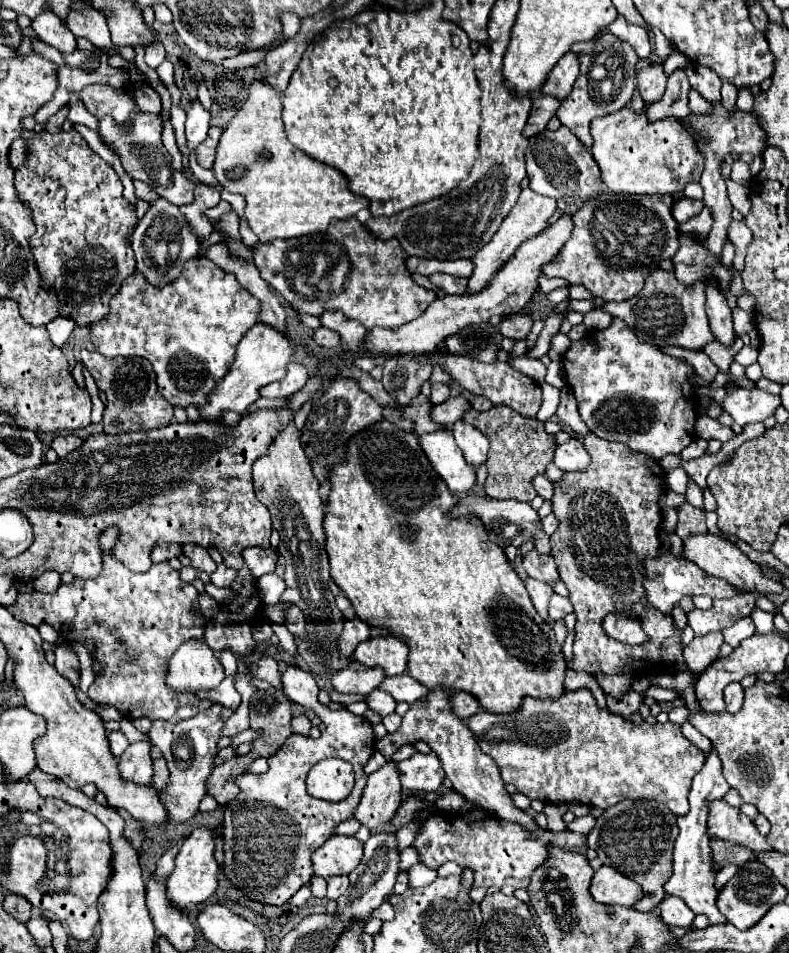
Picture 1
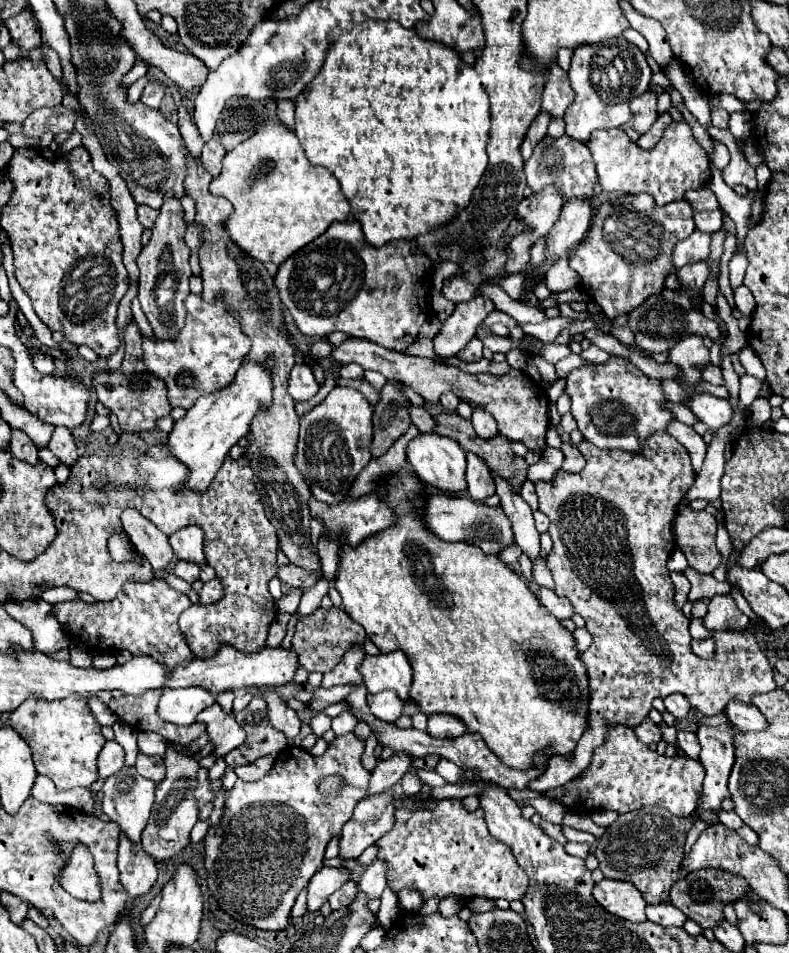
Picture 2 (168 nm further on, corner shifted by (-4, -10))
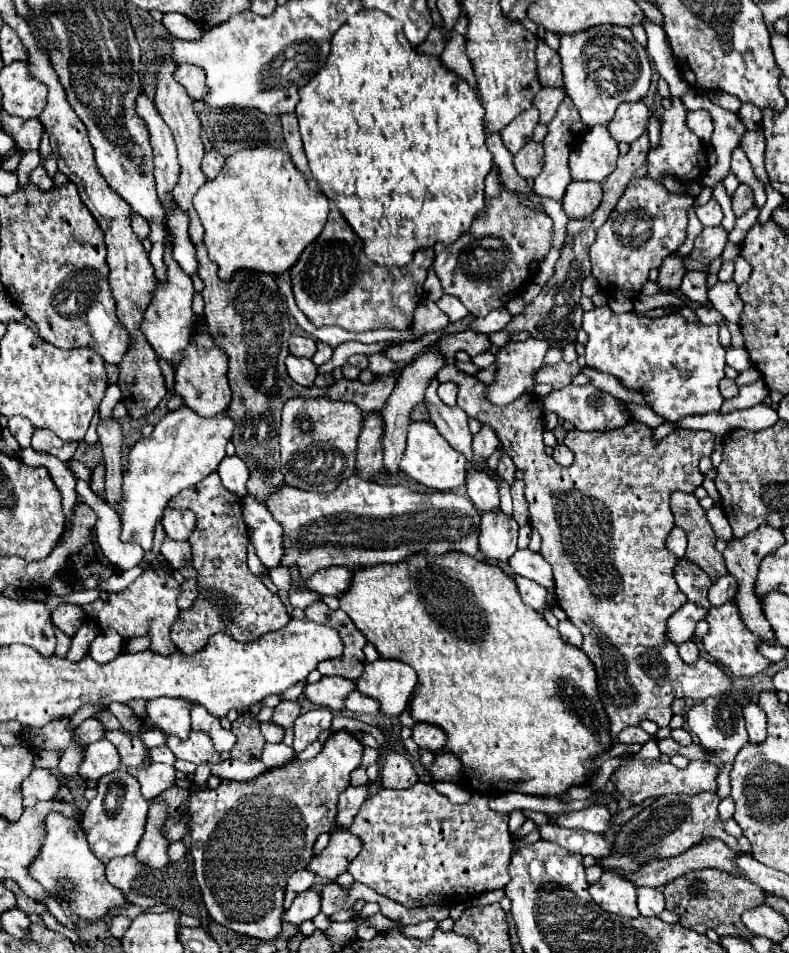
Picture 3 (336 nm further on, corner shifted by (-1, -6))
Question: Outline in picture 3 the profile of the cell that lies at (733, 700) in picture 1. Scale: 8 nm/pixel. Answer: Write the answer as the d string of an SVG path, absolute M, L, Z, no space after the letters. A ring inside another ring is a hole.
M746 704L742 708L742 714L750 742L762 742L766 738L766 724L768 724L764 710L758 704Z

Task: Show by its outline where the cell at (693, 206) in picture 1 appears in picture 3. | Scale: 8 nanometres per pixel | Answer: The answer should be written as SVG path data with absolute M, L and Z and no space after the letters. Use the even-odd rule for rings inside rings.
M710 200L708 204L696 208L696 216L704 226L718 226L722 222L722 210L716 200Z

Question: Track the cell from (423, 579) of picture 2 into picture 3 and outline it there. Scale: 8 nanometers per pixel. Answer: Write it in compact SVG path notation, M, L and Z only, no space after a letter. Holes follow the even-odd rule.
M418 552L406 556L398 564L376 564L376 566L352 570L350 586L346 592L340 594L338 600L340 600L340 610L344 610L352 618L356 628L366 636L366 640L376 646L380 658L402 660L416 670L418 684L416 684L416 696L412 696L410 700L410 714L416 722L432 722L444 728L448 736L446 750L452 750L462 762L464 788L472 792L484 792L490 796L508 790L510 782L520 782L516 788L510 790L518 790L524 794L538 794L538 796L560 796L572 784L576 786L584 784L596 774L596 766L590 762L590 758L612 746L612 740L608 740L608 716L604 716L604 708L600 708L600 696L596 692L596 672L588 656L580 648L564 642L560 632L548 626L548 622L540 612L528 608L522 602L512 576L504 574L496 564L476 560L464 552L446 552L446 554Z

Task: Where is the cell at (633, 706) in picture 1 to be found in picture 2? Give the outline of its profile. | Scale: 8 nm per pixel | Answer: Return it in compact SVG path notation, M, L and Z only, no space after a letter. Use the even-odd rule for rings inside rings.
M647 718L643 724L639 724L635 728L635 734L645 744L657 744L657 742L661 742L661 730L659 730L659 726L655 726L651 722L651 718Z

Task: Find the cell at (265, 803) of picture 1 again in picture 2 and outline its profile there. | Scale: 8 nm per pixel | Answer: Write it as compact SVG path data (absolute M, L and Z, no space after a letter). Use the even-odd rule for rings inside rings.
M353 732L345 736L337 736L323 756L313 756L303 748L287 748L275 760L271 772L257 782L237 780L233 790L229 792L223 808L221 822L217 826L209 826L205 834L205 870L207 870L207 886L211 896L217 900L219 908L231 918L251 924L261 930L279 932L289 924L289 912L295 904L297 894L309 884L313 874L323 866L323 852L327 842L333 836L341 834L343 824L353 816L357 802L367 794L371 772L361 766L361 756L365 750L365 742L357 740ZM339 774L345 778L345 786L341 790L323 794L319 792L319 784L323 776Z

